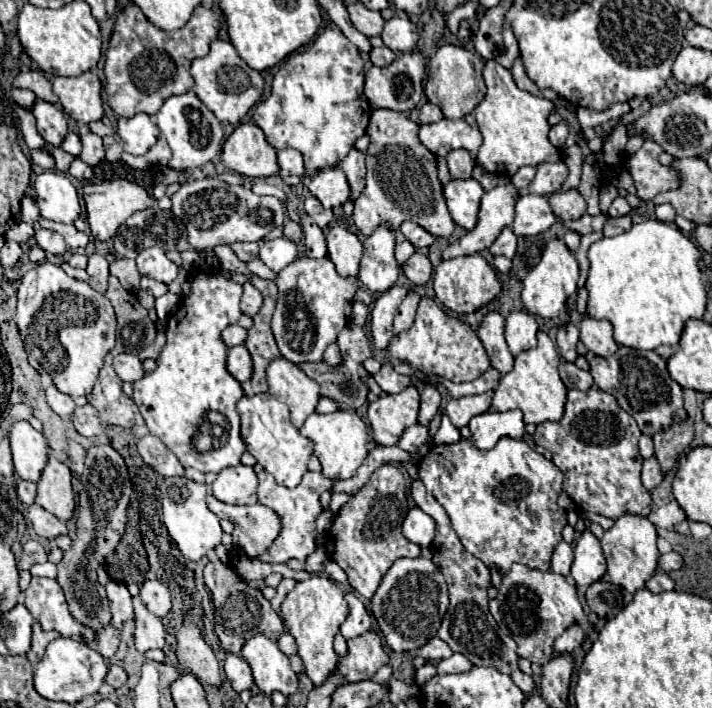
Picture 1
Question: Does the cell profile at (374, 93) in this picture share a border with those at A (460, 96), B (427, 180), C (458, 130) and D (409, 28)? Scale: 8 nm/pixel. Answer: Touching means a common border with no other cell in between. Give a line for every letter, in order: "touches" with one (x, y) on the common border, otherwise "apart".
A: touches (425, 67)
B: touches (391, 109)
C: apart
D: touches (407, 52)

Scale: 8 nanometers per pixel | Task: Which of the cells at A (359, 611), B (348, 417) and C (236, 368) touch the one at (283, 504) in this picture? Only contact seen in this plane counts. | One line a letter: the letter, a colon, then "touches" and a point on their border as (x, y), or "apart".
A: apart
B: touches (326, 476)
C: apart

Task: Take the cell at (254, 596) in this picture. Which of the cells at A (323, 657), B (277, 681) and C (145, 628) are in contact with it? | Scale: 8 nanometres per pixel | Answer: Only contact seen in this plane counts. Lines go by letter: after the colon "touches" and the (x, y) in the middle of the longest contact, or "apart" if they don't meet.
A: touches (282, 622)
B: touches (252, 637)
C: apart

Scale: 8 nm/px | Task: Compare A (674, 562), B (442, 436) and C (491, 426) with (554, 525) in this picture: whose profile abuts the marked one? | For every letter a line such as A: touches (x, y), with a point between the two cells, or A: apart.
A: apart
B: touches (447, 443)
C: touches (495, 443)

